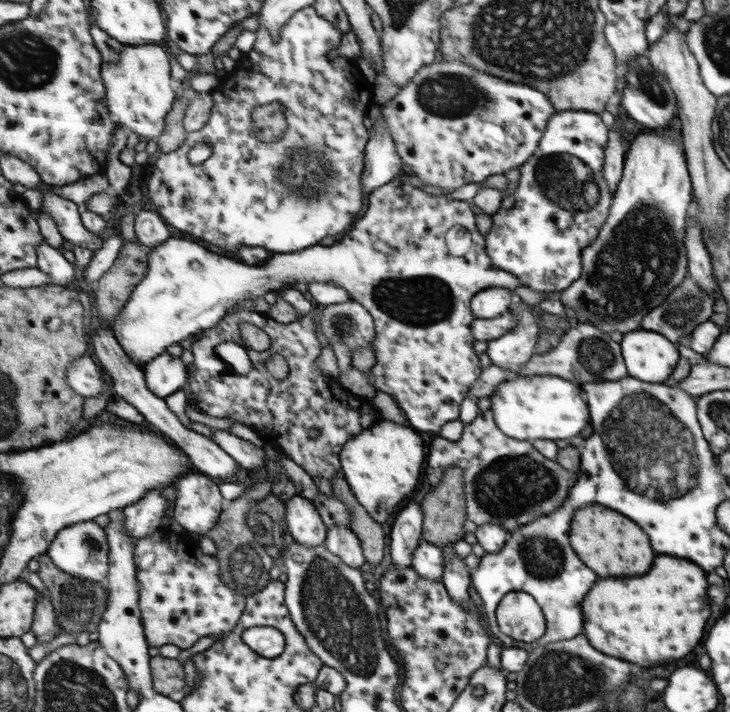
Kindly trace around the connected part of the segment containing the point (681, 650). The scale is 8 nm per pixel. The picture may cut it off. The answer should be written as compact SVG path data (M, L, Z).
M658 556L658 564L650 568L648 574L638 578L602 578L590 588L590 596L586 596L586 604L581 604L582 612L586 612L586 632L590 636L590 644L598 648L598 652L606 652L608 656L622 656L622 660L630 660L638 666L658 666L668 660L684 658L704 636L706 622L710 618L710 604L706 598L706 576L702 568L688 560Z

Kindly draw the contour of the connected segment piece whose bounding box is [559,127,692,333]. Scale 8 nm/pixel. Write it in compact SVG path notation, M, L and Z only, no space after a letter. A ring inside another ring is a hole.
M680 127L664 128L663 130L649 130L645 131L638 136L632 138L631 145L626 151L625 166L621 182L618 182L617 192L611 202L608 218L604 220L598 236L588 248L586 248L586 276L582 276L582 280L578 280L578 284L572 284L570 287L565 288L566 292L560 291L559 299L563 306L572 308L576 312L573 323L590 322L594 326L598 326L604 332L630 332L641 328L640 322L642 318L654 310L656 306L660 306L666 297L668 297L672 290L684 280L686 272L688 272L689 256L686 256L686 210L692 200L692 188L690 188L690 175L688 160L686 160L685 149L683 145L683 136Z

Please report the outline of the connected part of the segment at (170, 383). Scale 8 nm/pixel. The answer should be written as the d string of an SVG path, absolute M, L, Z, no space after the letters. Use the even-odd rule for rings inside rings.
M167 352L150 361L144 369L150 390L164 399L188 382L187 366L180 358L174 358Z

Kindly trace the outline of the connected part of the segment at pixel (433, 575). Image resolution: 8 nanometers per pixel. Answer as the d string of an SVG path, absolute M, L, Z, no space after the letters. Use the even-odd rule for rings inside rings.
M422 539L413 555L413 570L422 579L441 582L446 564L447 556L444 550Z

